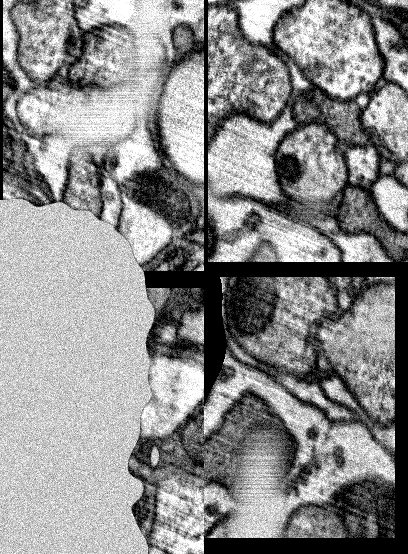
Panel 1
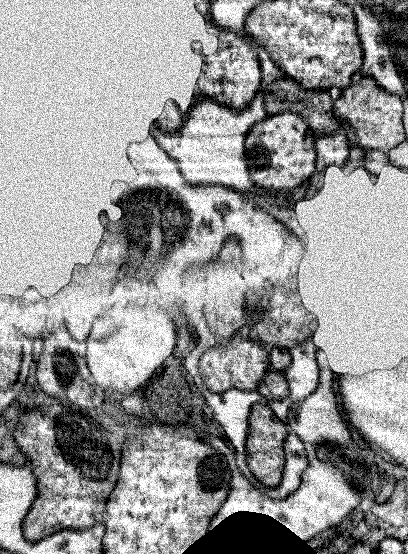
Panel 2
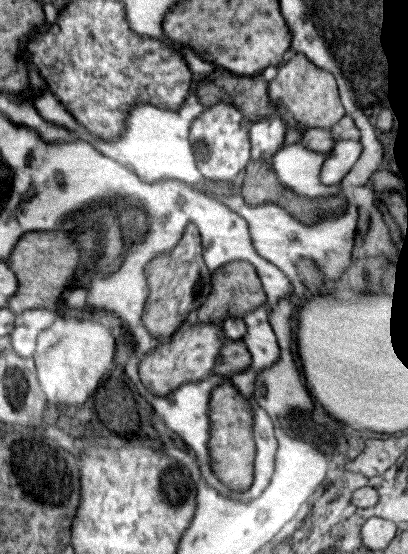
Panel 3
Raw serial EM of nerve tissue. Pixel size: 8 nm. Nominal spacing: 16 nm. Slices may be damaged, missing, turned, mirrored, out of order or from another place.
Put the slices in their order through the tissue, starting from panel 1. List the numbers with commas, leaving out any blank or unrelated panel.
1, 3, 2

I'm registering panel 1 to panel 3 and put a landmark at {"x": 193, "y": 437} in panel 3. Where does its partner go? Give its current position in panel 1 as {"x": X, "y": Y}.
{"x": 54, "y": 183}

